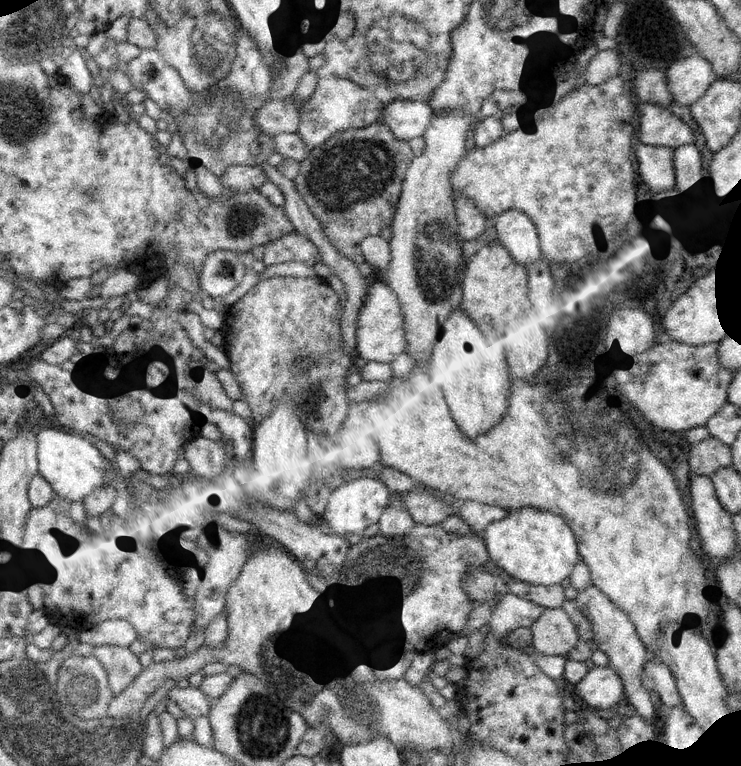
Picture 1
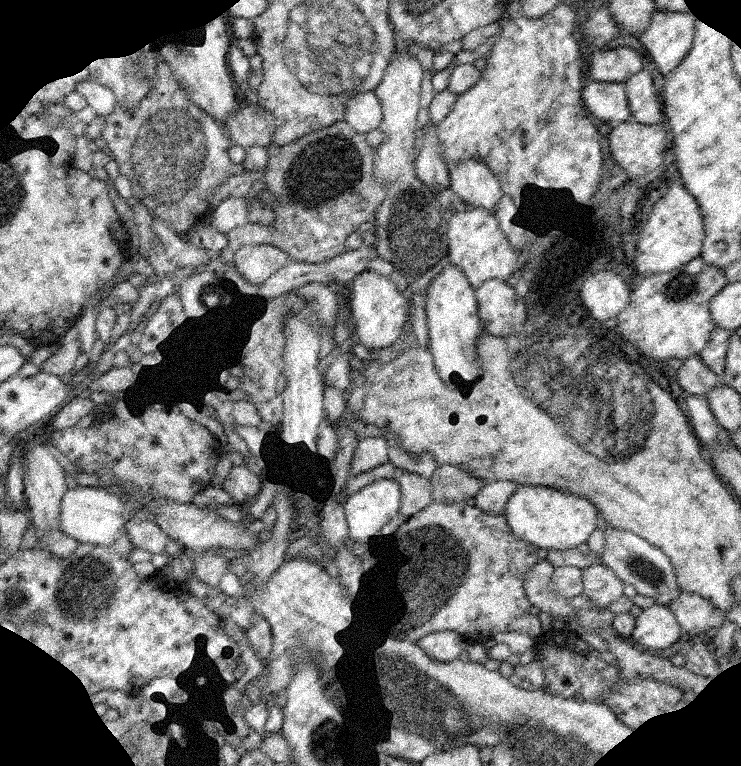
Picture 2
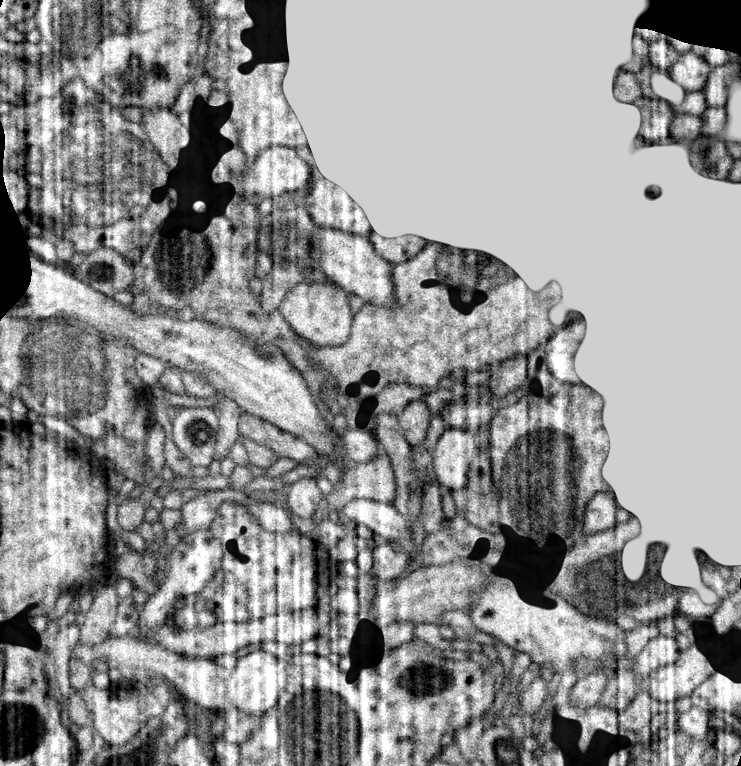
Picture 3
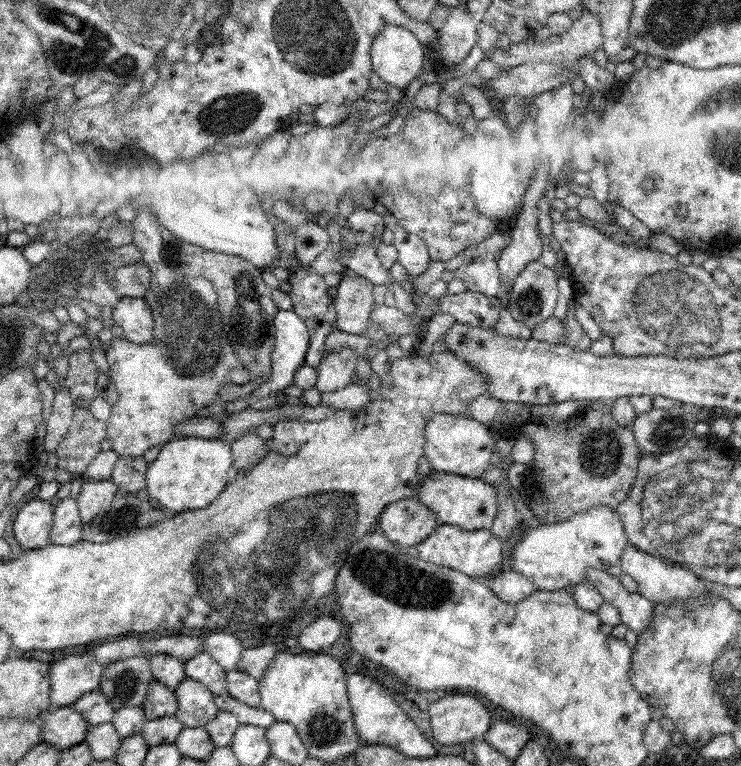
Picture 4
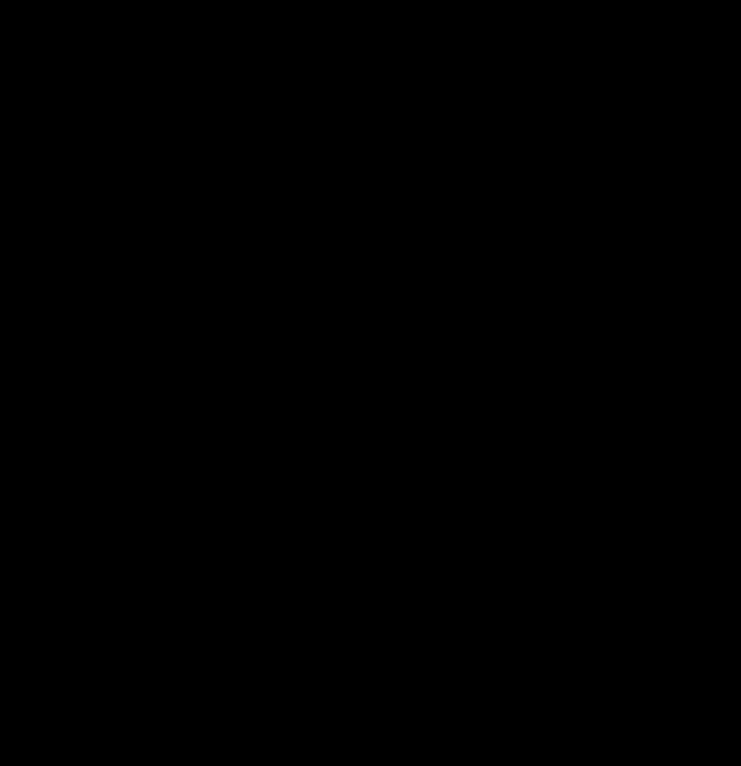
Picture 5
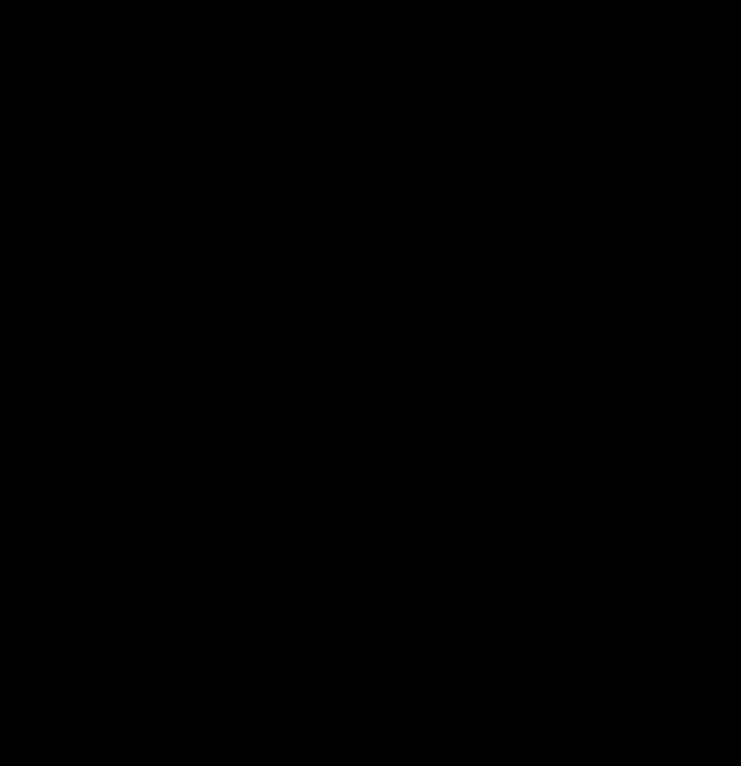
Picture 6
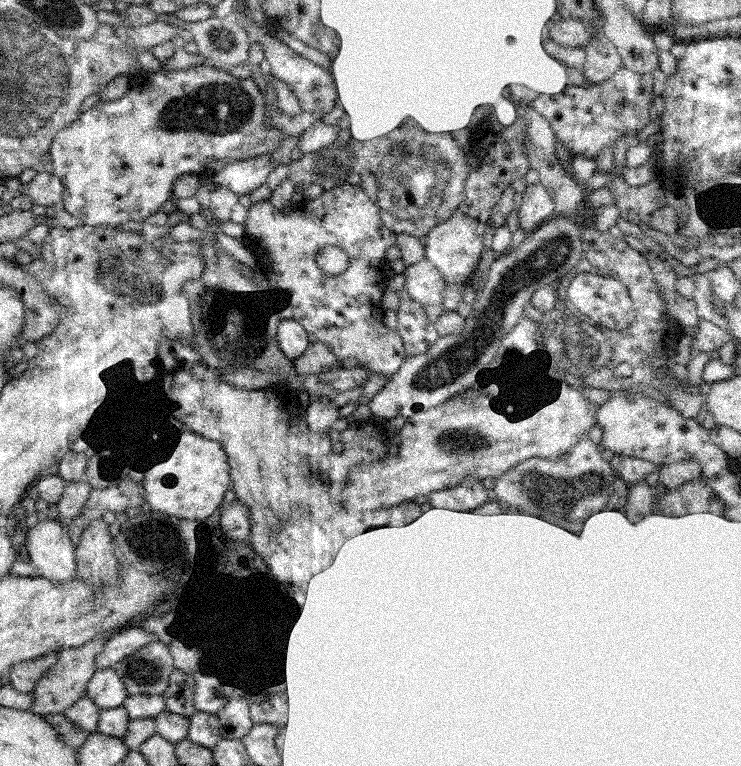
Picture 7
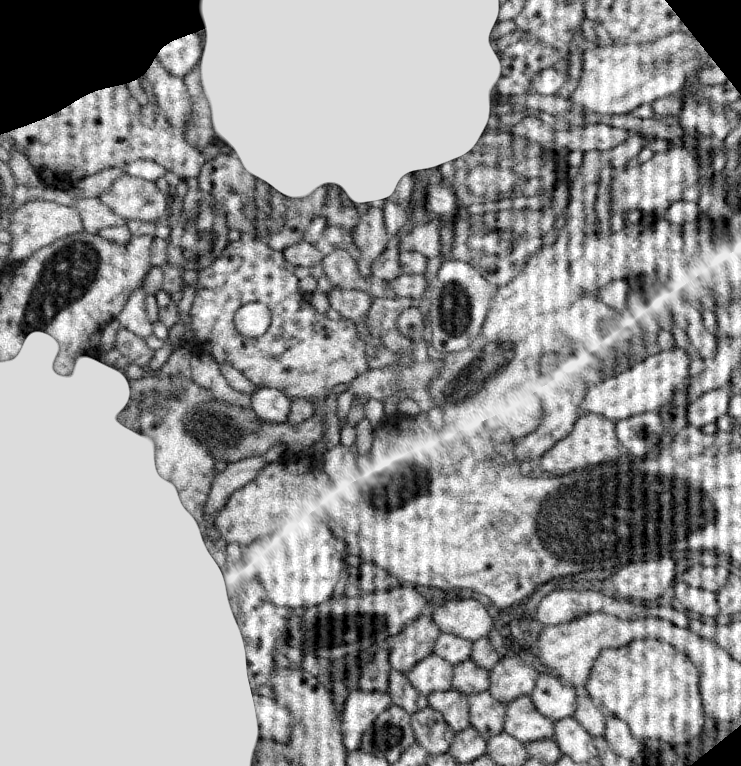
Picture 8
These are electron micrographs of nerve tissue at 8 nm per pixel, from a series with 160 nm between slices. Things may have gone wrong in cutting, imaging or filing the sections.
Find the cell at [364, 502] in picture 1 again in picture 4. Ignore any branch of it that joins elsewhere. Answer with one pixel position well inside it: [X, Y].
[291, 337]

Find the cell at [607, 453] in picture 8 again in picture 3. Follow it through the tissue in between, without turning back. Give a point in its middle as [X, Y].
[349, 205]

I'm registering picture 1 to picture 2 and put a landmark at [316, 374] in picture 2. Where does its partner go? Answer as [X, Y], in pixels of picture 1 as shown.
[310, 367]

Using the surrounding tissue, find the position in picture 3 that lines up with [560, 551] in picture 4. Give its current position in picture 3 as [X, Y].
[243, 173]

